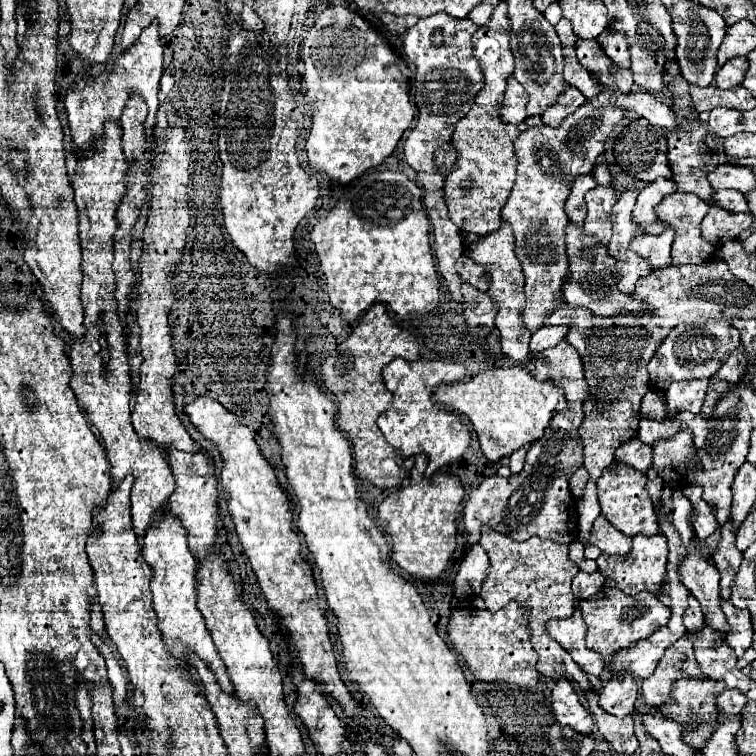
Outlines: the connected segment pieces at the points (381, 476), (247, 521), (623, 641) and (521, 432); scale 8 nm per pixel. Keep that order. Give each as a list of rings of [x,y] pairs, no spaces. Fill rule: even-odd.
[[[373,304],[363,316],[361,316],[361,322],[355,326],[353,334],[341,342],[325,360],[323,360],[323,366],[321,366],[321,376],[323,376],[323,384],[327,386],[327,390],[335,396],[337,400],[337,426],[339,430],[343,430],[349,440],[353,442],[353,456],[355,456],[355,476],[357,478],[363,478],[363,480],[369,480],[373,486],[377,488],[395,488],[395,486],[401,486],[403,482],[403,470],[401,470],[401,462],[403,458],[399,456],[399,452],[395,452],[383,438],[381,430],[377,428],[377,416],[387,410],[393,402],[393,394],[385,388],[383,380],[381,380],[381,368],[387,366],[389,362],[393,362],[395,358],[405,358],[405,360],[419,360],[419,344],[417,340],[413,338],[413,334],[409,334],[407,330],[401,330],[395,320],[389,316],[387,308],[383,304]]]
[[[197,396],[191,404],[185,406],[185,414],[193,422],[193,426],[217,446],[221,454],[221,486],[225,490],[225,500],[235,522],[237,536],[253,566],[253,572],[257,574],[259,586],[267,598],[269,608],[279,618],[279,624],[287,628],[291,642],[299,652],[305,676],[325,684],[325,694],[331,694],[343,706],[345,714],[359,722],[361,708],[353,702],[349,690],[339,678],[333,656],[333,644],[329,640],[327,620],[323,612],[317,608],[317,588],[313,570],[307,562],[303,562],[299,554],[299,536],[293,532],[293,512],[289,508],[289,498],[279,488],[273,468],[263,458],[259,446],[253,440],[251,430],[243,426],[235,414],[227,412],[215,398]]]
[[[605,586],[595,596],[583,600],[581,612],[587,624],[587,648],[599,652],[603,658],[609,658],[617,650],[651,636],[657,628],[667,626],[671,618],[671,610],[665,604],[661,604],[655,594],[639,592],[635,596],[627,596],[619,588],[611,586]]]
[[[519,366],[489,368],[469,380],[441,384],[433,398],[439,406],[459,410],[473,422],[481,450],[491,462],[499,462],[521,446],[539,440],[555,416],[555,410],[563,406],[563,390],[559,386],[551,380],[539,382]]]

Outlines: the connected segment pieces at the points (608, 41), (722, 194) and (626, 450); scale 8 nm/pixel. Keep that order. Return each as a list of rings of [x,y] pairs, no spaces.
[[[605,30],[597,42],[601,44],[603,52],[621,68],[629,68],[629,52],[627,52],[627,40],[623,38],[623,34],[613,32],[613,30]]]
[[[717,190],[713,192],[713,204],[731,212],[749,212],[745,196],[737,190]]]
[[[631,438],[627,442],[623,442],[615,451],[615,460],[627,462],[633,468],[637,468],[639,472],[645,472],[651,468],[651,446],[645,446],[643,442],[639,442],[639,438]]]

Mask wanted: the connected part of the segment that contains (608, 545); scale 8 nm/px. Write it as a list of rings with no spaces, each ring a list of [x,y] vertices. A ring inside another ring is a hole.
[[[603,516],[593,522],[589,544],[597,544],[605,554],[627,554],[631,550],[631,536],[621,534],[613,524],[609,524]]]

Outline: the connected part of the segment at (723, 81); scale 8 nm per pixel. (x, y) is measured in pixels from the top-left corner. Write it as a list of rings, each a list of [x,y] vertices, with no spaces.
[[[737,56],[737,58],[731,58],[725,66],[719,68],[719,72],[715,74],[715,84],[719,88],[731,88],[731,86],[739,86],[745,78],[745,72],[747,72],[747,58],[745,56]]]

